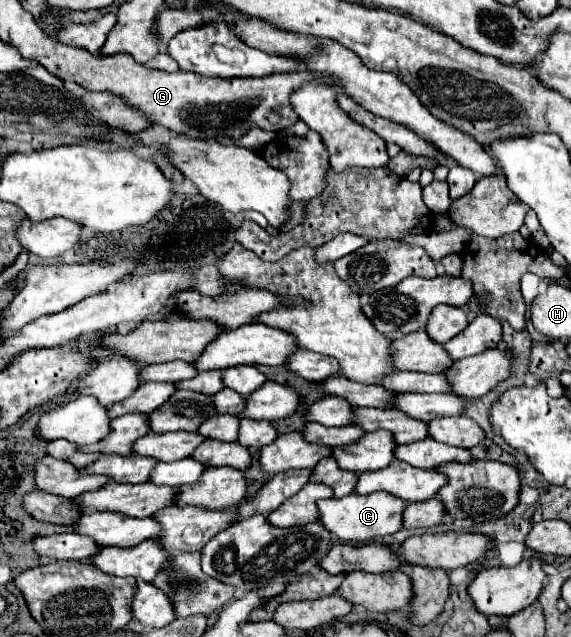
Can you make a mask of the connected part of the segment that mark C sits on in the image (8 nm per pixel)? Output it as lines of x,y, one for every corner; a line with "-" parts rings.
351,493
343,499
319,499
317,507
321,511
321,523
341,541
351,541
351,543
363,543
363,541
373,541
383,535
393,535
403,527
403,509
407,507
407,501
391,495
391,493
369,493
369,495
357,495

